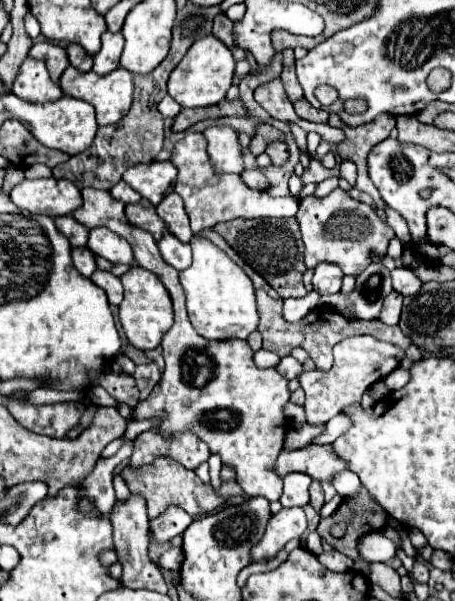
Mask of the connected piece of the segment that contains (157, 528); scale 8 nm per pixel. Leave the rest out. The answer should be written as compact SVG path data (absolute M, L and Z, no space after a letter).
M169 506L159 518L151 520L151 532L159 542L169 542L173 536L183 534L193 520L181 506Z

